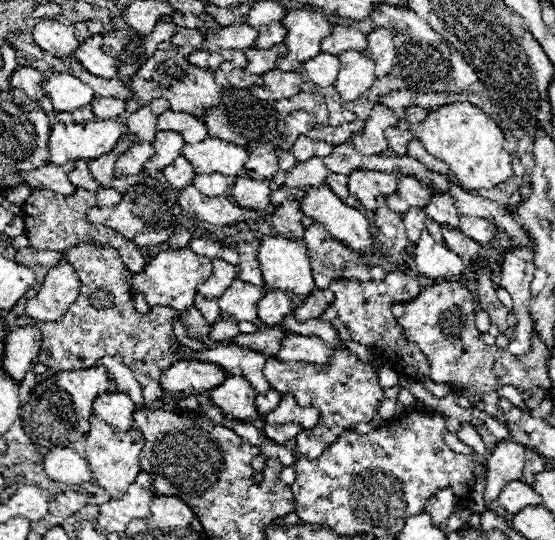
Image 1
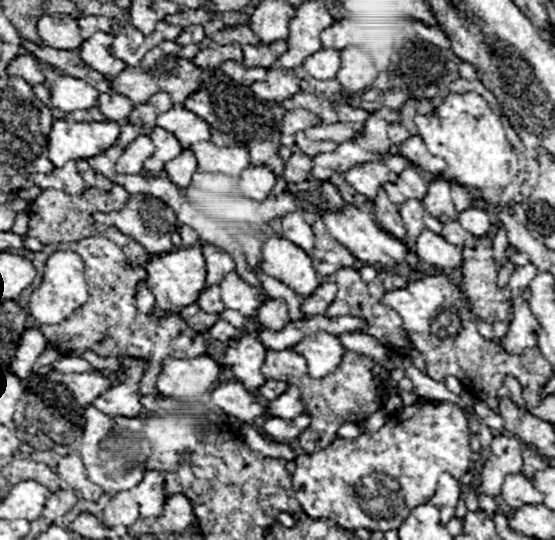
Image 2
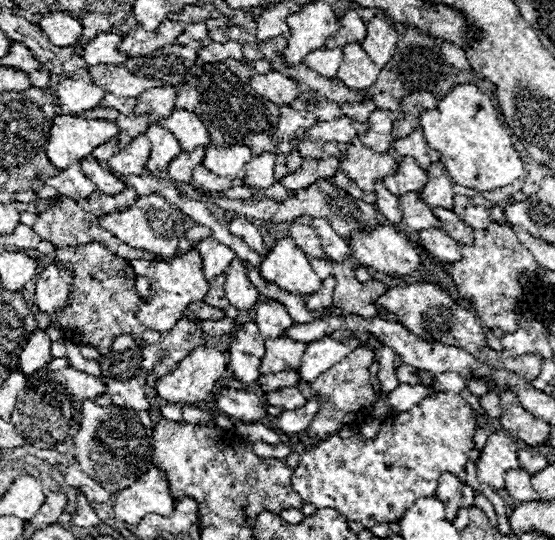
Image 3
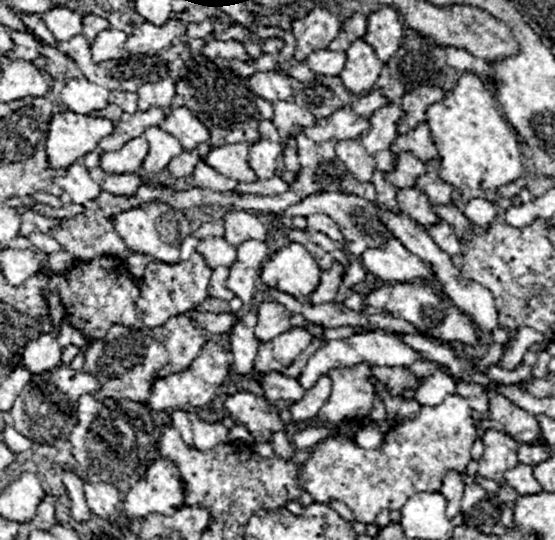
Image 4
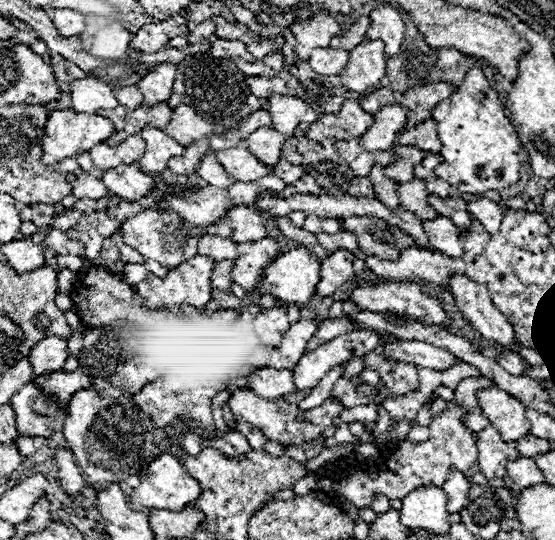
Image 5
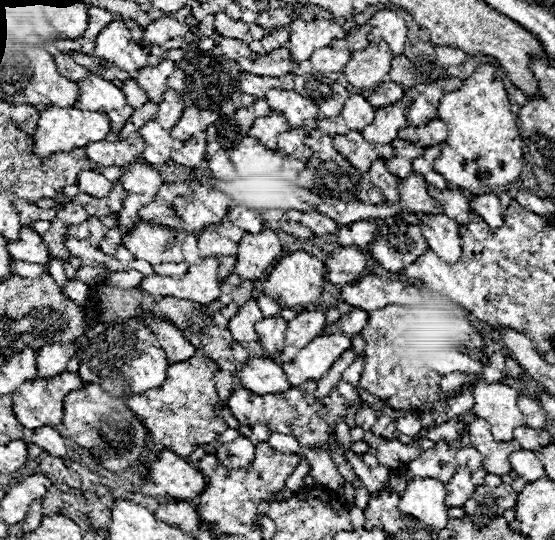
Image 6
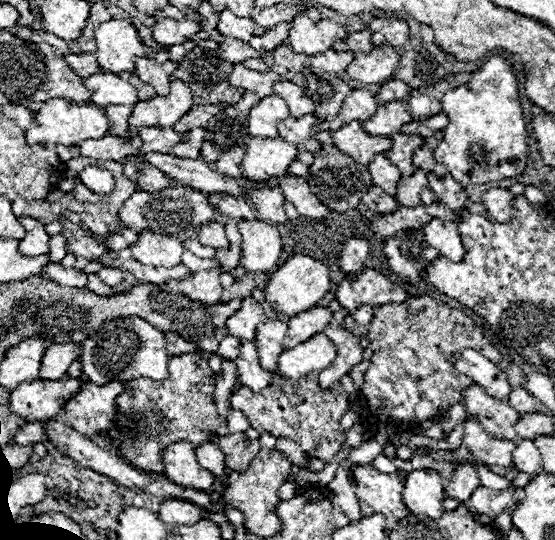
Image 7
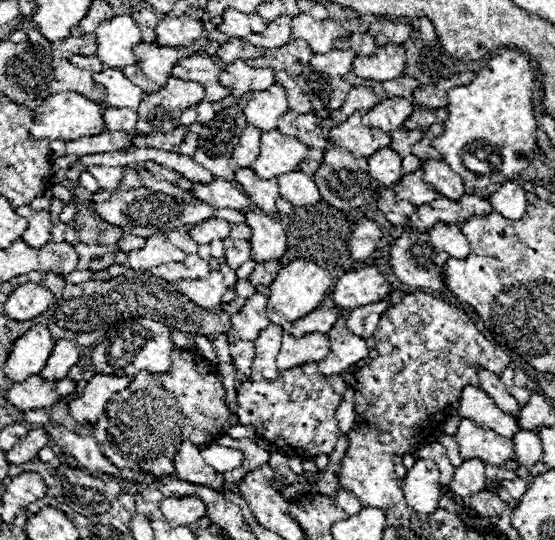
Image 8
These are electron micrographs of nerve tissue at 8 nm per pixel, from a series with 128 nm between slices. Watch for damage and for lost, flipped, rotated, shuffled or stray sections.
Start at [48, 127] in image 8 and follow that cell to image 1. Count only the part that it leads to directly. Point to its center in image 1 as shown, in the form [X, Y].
[83, 142]

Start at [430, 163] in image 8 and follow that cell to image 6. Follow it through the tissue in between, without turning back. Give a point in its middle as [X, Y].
[452, 202]

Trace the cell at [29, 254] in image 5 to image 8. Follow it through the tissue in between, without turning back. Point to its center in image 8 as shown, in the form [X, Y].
[40, 225]

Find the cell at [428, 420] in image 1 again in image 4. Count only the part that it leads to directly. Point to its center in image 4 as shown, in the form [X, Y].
[414, 457]

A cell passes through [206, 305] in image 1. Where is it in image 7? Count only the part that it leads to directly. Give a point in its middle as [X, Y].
[230, 258]

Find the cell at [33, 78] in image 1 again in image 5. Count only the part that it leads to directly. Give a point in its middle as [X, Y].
[26, 35]

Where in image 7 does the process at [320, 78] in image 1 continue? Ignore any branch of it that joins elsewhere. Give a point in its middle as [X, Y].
[331, 62]

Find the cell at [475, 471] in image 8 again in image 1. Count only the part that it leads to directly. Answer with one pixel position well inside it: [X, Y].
[441, 507]

